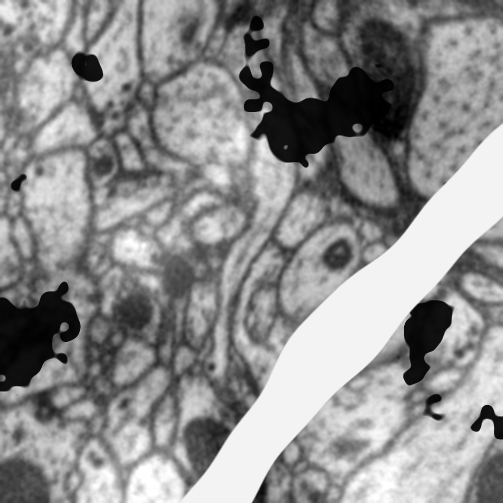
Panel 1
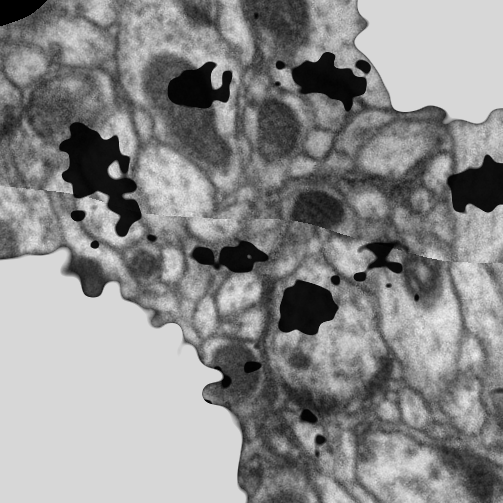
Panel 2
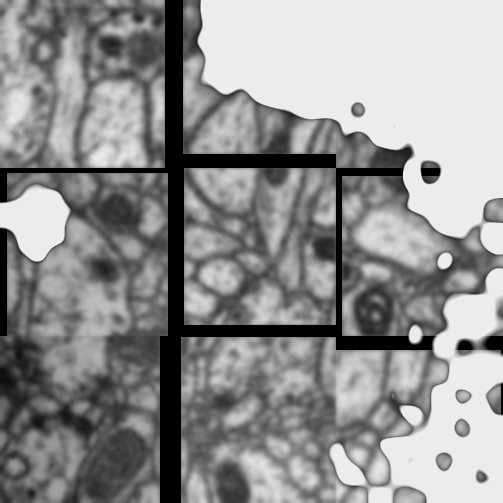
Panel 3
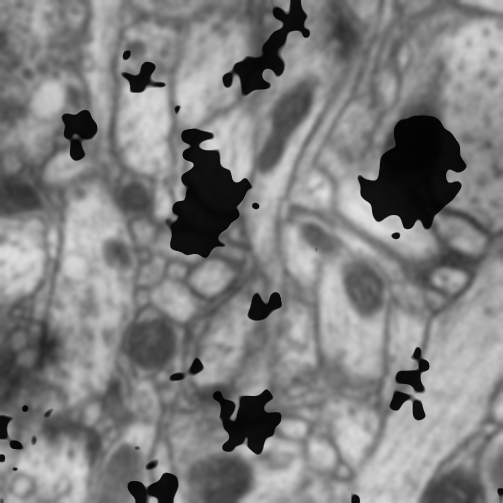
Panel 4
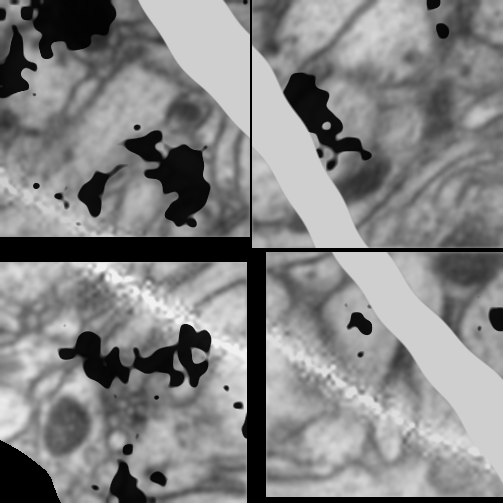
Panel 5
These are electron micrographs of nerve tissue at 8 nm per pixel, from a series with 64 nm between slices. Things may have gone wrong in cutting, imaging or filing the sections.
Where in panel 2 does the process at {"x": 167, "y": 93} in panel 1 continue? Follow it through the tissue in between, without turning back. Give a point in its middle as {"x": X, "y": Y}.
{"x": 182, "y": 202}

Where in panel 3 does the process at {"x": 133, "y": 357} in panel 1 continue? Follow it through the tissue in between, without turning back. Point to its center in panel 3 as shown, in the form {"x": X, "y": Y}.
{"x": 145, "y": 399}

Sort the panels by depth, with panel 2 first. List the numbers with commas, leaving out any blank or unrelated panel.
2, 3, 4, 5, 1

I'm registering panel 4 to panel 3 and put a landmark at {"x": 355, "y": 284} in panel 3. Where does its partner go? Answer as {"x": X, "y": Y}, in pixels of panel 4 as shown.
{"x": 345, "y": 263}

